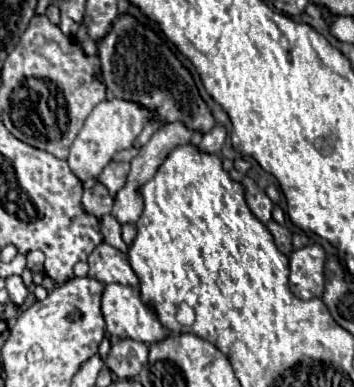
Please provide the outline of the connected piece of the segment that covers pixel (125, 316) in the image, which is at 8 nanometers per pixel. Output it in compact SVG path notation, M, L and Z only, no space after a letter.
M105 284L101 294L101 310L111 336L129 336L145 344L153 344L165 336L165 330L153 310L141 302L139 294L131 286Z

